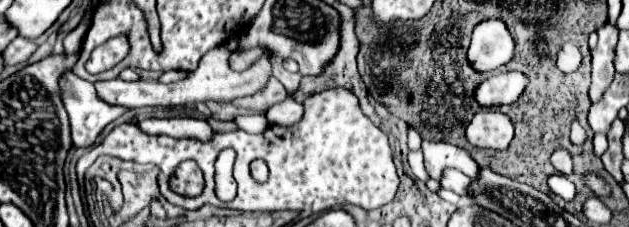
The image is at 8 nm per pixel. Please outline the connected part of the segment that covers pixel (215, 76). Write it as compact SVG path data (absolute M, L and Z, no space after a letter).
M224 46L214 48L200 60L200 66L194 72L190 72L184 80L174 82L174 84L162 84L156 80L144 80L144 78L134 80L134 82L124 82L120 78L116 78L116 80L108 80L108 82L96 82L94 86L96 86L98 96L104 98L104 102L110 102L114 106L126 106L130 110L144 108L144 106L178 106L178 104L196 104L196 102L210 102L210 100L226 104L234 98L250 96L264 88L270 72L272 72L268 52L264 52L262 60L246 72L234 72L228 64L228 58L230 58L228 48L224 48Z

